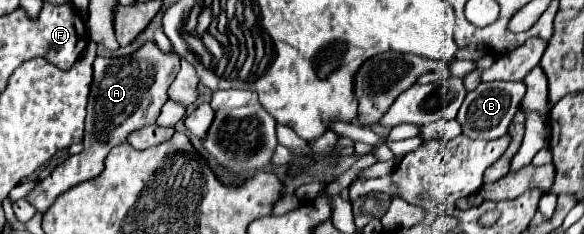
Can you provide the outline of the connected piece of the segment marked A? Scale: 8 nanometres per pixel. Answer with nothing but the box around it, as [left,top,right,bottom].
[26,40,180,212]

